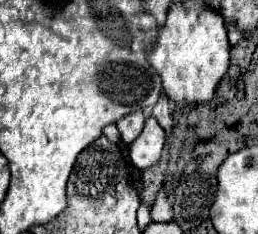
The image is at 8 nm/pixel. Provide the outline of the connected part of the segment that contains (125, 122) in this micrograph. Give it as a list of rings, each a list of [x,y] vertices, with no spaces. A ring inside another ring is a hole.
[[[134,111],[134,113],[126,115],[126,117],[122,117],[122,119],[116,123],[122,141],[124,141],[124,143],[132,143],[132,141],[142,133],[144,121],[146,121],[146,117],[144,117],[142,111]]]

